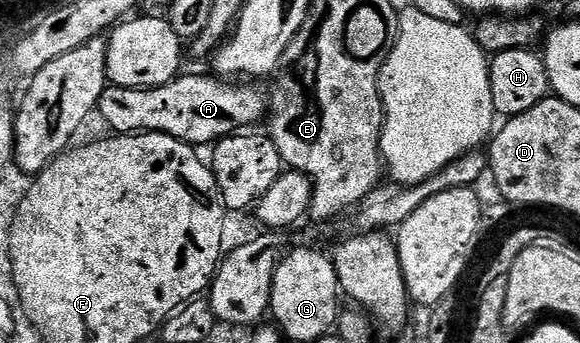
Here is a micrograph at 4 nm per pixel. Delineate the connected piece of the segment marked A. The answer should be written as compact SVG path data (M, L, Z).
M184 73L182 76L175 78L171 82L166 82L163 86L153 86L149 90L134 90L133 88L125 88L124 86L112 86L108 85L106 90L100 96L99 105L97 107L97 111L108 121L110 124L112 131L116 135L120 134L133 134L136 132L154 132L156 134L168 134L169 136L173 136L177 140L181 140L182 142L187 143L189 146L194 146L196 148L204 148L203 146L210 147L212 144L219 141L221 138L228 137L240 128L251 128L254 122L259 122L268 117L269 114L269 102L267 106L267 98L265 95L262 94L261 91L258 90L258 85L255 84L243 84L247 86L235 86L239 84L232 84L230 81L224 80L222 77L219 76L210 76L211 78L206 78L203 74L187 74Z

